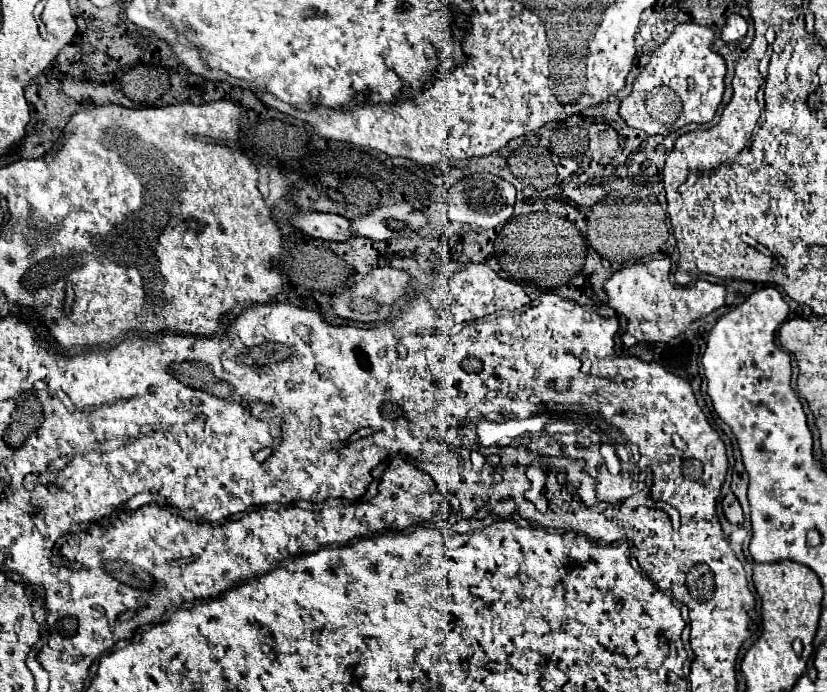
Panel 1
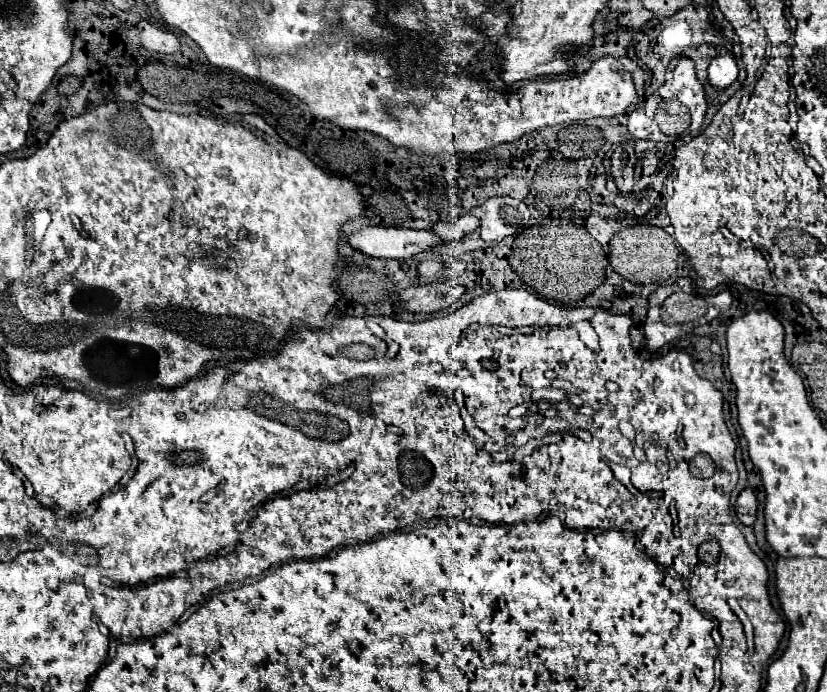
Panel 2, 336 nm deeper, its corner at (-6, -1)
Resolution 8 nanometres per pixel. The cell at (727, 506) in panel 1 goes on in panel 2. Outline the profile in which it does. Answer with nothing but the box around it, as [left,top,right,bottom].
[735,488,757,526]

